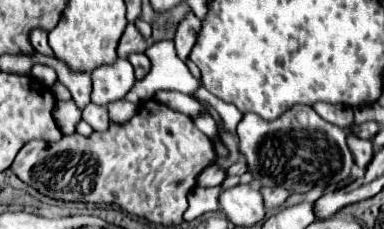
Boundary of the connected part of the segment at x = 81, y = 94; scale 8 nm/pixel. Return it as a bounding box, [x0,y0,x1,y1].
[37,53,91,109]

